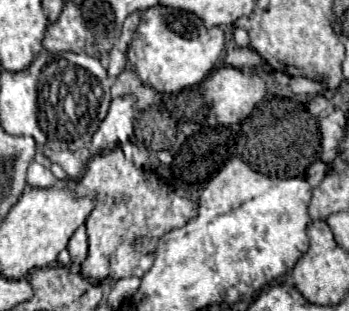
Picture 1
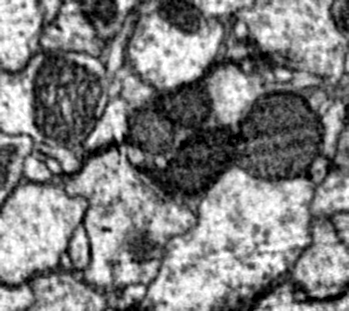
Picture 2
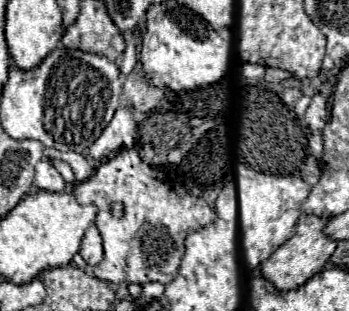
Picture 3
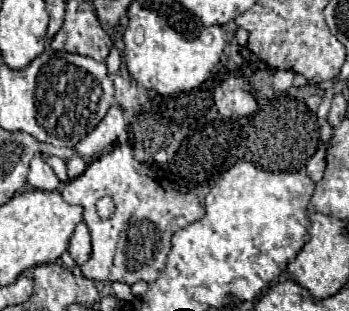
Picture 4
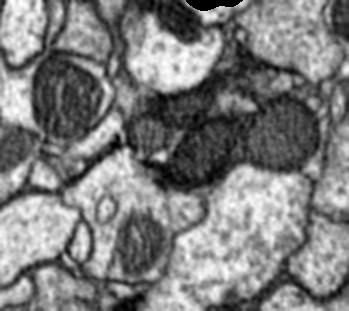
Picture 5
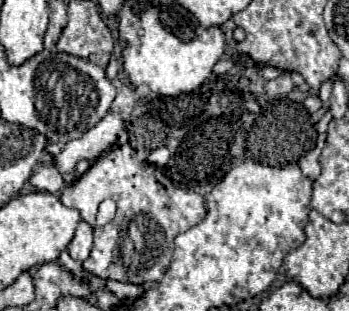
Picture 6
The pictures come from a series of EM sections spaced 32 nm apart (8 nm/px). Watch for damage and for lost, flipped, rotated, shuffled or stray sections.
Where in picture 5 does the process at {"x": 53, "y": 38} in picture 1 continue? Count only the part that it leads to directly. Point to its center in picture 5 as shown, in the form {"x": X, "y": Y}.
{"x": 85, "y": 34}

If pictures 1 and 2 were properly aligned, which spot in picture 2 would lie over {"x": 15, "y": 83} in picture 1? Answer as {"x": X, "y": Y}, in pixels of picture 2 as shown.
{"x": 13, "y": 86}

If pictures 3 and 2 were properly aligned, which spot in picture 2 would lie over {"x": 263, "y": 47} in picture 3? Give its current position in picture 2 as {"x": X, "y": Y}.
{"x": 290, "y": 50}

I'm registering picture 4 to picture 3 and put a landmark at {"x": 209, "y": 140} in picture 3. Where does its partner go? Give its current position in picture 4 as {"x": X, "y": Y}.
{"x": 188, "y": 146}

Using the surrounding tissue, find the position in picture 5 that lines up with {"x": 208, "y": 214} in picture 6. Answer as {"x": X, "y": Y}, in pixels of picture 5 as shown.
{"x": 208, "y": 214}

